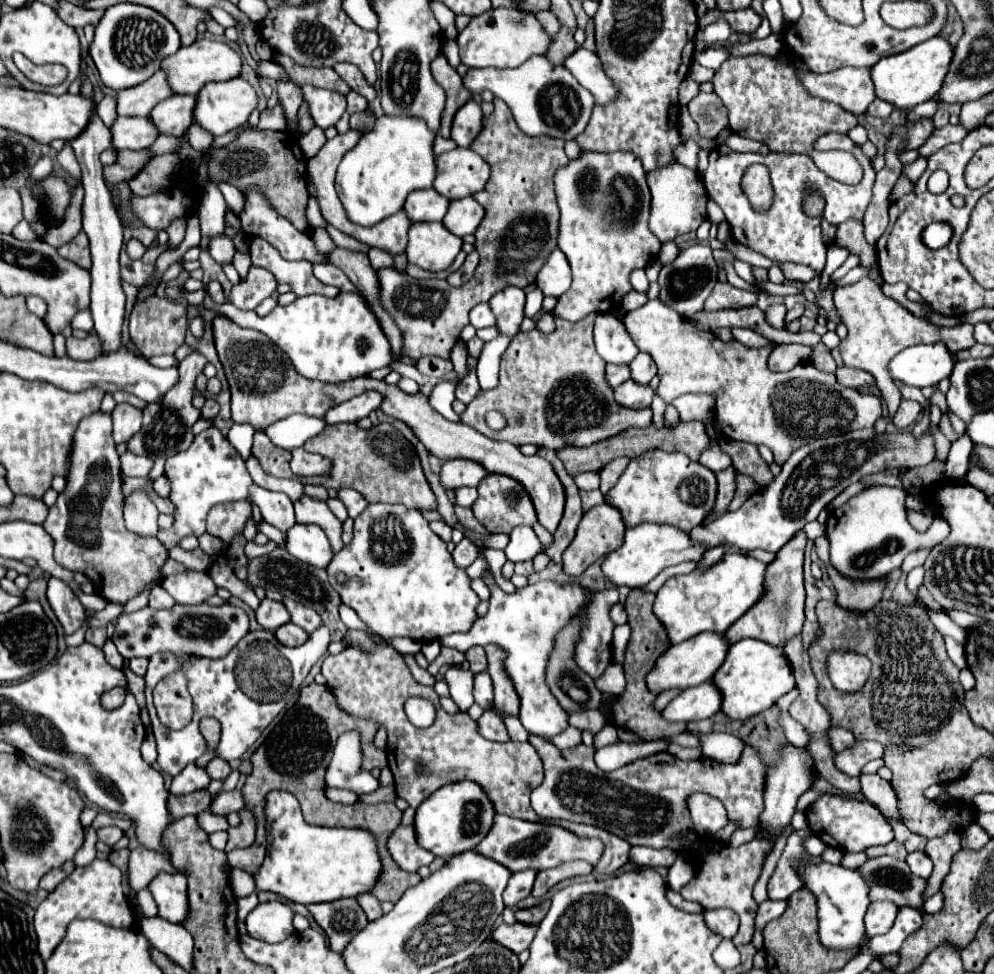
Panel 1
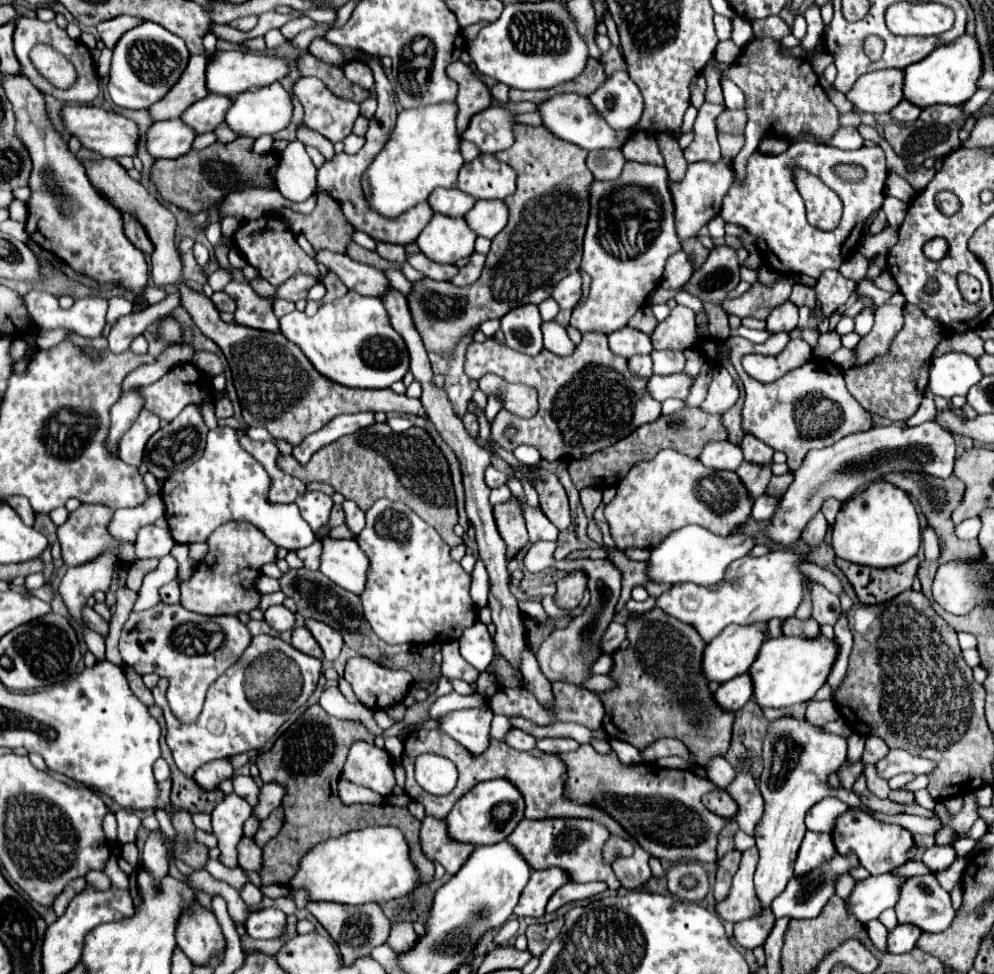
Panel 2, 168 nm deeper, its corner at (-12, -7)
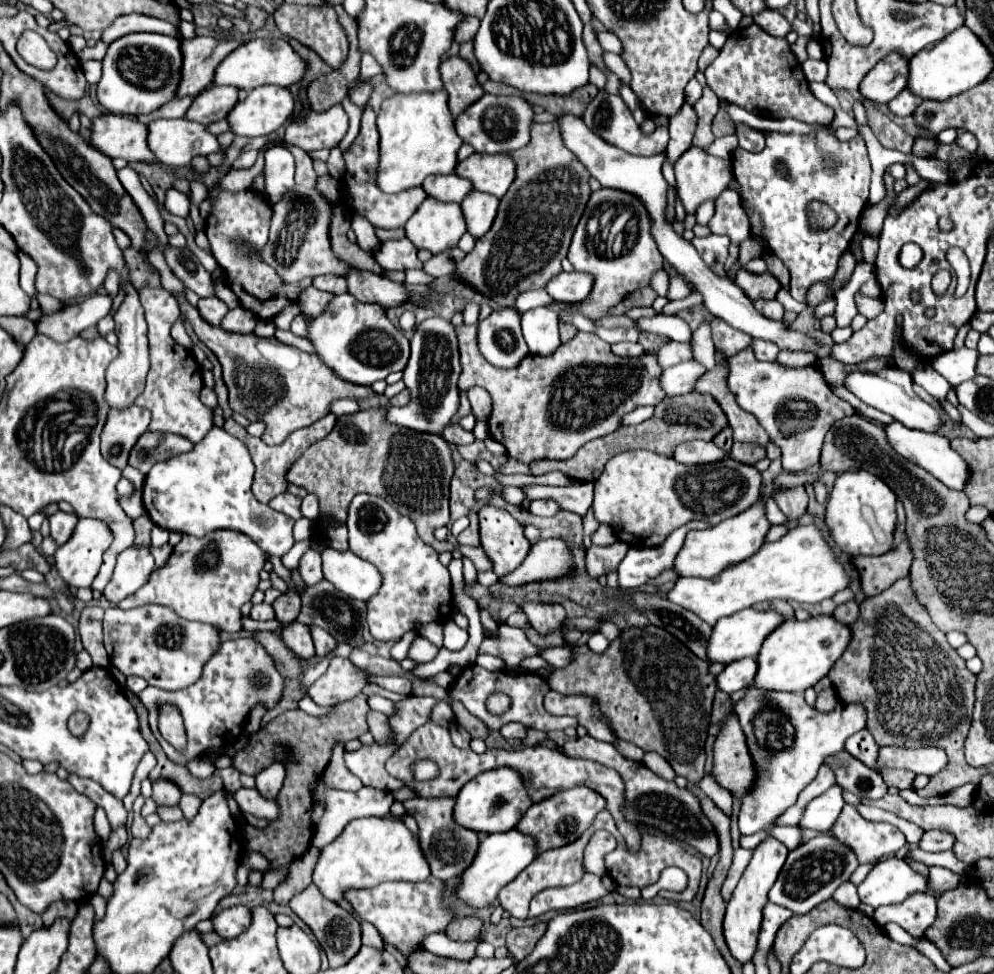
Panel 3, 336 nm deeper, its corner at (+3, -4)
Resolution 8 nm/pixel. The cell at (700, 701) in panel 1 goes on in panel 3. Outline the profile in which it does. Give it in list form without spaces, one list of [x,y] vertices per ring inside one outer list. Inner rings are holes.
[[[745,657],[741,661],[729,663],[715,679],[717,679],[717,689],[725,691],[727,695],[747,687],[753,683],[757,671],[757,659],[755,657]]]

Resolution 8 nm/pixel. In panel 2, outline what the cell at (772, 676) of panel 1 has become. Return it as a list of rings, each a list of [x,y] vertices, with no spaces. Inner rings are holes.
[[[822,634],[816,638],[804,636],[768,638],[762,644],[762,650],[750,668],[750,676],[754,682],[754,700],[760,706],[768,708],[786,708],[812,700],[814,694],[822,688],[822,684],[828,680],[836,656],[838,656],[836,640],[828,640]]]

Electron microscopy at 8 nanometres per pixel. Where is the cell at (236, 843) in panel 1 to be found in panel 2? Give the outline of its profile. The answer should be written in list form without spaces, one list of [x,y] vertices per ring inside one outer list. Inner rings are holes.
[[[276,808],[268,818],[260,820],[260,828],[258,828],[256,836],[254,836],[256,844],[262,848],[270,838],[274,838],[280,832],[282,824],[284,824],[284,810]]]

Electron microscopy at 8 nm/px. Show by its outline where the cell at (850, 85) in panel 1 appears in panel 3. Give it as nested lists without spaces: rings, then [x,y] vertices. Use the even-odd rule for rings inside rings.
[[[891,53],[885,61],[877,63],[861,81],[859,93],[873,103],[889,103],[907,85],[907,61]]]

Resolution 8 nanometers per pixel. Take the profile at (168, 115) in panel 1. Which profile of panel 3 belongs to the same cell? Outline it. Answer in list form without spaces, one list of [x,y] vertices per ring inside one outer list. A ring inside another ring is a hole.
[[[209,87],[201,91],[185,113],[185,119],[209,125],[213,121],[225,119],[225,113],[237,103],[237,87]]]

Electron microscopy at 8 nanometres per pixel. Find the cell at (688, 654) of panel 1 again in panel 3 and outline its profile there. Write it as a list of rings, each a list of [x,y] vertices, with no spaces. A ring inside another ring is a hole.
[[[743,609],[739,613],[733,613],[729,617],[721,617],[717,625],[713,627],[713,633],[707,641],[707,659],[709,663],[733,663],[745,657],[755,657],[759,653],[761,641],[773,631],[783,617],[775,611],[755,611],[755,609]]]

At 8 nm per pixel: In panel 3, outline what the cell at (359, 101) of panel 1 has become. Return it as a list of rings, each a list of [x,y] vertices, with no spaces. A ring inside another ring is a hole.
[[[361,83],[361,85],[357,85],[357,87],[353,87],[353,89],[349,91],[349,99],[351,99],[357,107],[365,107],[365,103],[369,101],[369,97],[371,97],[371,85],[369,85],[369,83]]]

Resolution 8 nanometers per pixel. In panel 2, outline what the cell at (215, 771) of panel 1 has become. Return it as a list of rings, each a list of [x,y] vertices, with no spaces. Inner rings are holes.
[[[236,776],[234,778],[234,792],[238,796],[242,796],[250,806],[256,806],[258,804],[260,788],[256,786],[256,782],[250,776]]]

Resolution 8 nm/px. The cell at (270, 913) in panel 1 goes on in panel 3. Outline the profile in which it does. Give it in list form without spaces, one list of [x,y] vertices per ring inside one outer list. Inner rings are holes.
[[[235,905],[235,907],[223,909],[219,915],[213,917],[213,923],[215,923],[215,931],[221,937],[233,939],[233,937],[241,935],[245,929],[249,929],[251,909],[245,905]]]

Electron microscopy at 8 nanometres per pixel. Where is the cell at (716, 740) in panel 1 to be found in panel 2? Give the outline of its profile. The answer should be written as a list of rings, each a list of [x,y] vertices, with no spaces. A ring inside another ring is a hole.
[[[612,738],[612,740],[610,740],[610,746],[612,746],[614,752],[620,756],[622,764],[632,766],[632,764],[640,764],[640,762],[642,762],[640,750],[634,748],[632,744],[628,744],[628,742],[624,742],[624,740],[618,740],[618,738]]]

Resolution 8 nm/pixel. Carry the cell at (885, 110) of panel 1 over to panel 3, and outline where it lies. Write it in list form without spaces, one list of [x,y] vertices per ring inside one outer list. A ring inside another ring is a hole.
[[[903,89],[895,99],[889,101],[889,109],[891,109],[891,113],[895,113],[895,115],[899,115],[899,117],[907,117],[907,115],[911,115],[913,109],[915,109],[917,105],[921,105],[921,99],[915,97],[915,95],[911,95],[907,89]]]

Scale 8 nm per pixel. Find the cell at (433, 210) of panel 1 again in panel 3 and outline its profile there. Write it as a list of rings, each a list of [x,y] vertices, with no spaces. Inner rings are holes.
[[[453,173],[445,175],[445,177],[433,175],[423,181],[423,191],[429,197],[443,201],[443,203],[461,203],[467,197],[467,193],[471,193],[471,189],[473,187],[469,185],[469,181],[465,181]]]

